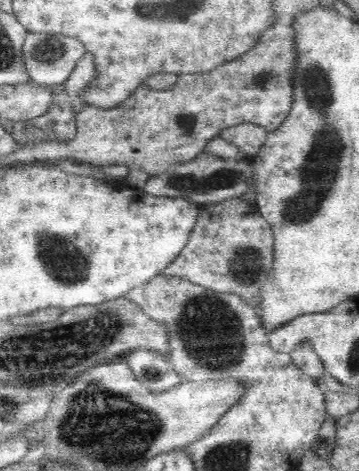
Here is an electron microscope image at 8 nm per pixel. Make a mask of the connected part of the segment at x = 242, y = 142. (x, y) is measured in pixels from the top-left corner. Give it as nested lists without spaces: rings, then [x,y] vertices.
[[[243,122],[221,130],[219,135],[224,140],[235,144],[240,149],[244,158],[250,160],[264,146],[268,133],[268,130],[260,125]]]

